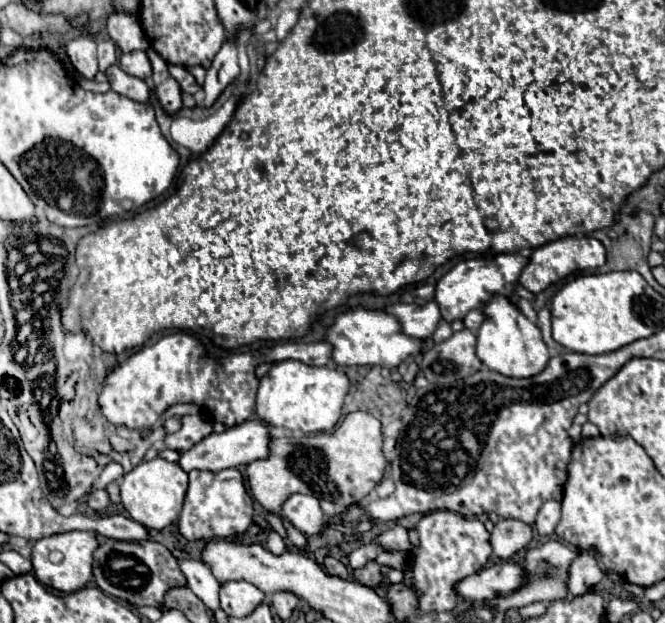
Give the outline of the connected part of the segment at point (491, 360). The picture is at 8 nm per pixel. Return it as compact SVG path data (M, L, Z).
M495 295L485 305L487 319L477 331L477 357L483 365L487 365L491 371L497 371L505 377L533 377L535 373L541 373L547 367L549 351L547 345L541 339L541 331L535 323L531 323L509 299Z

